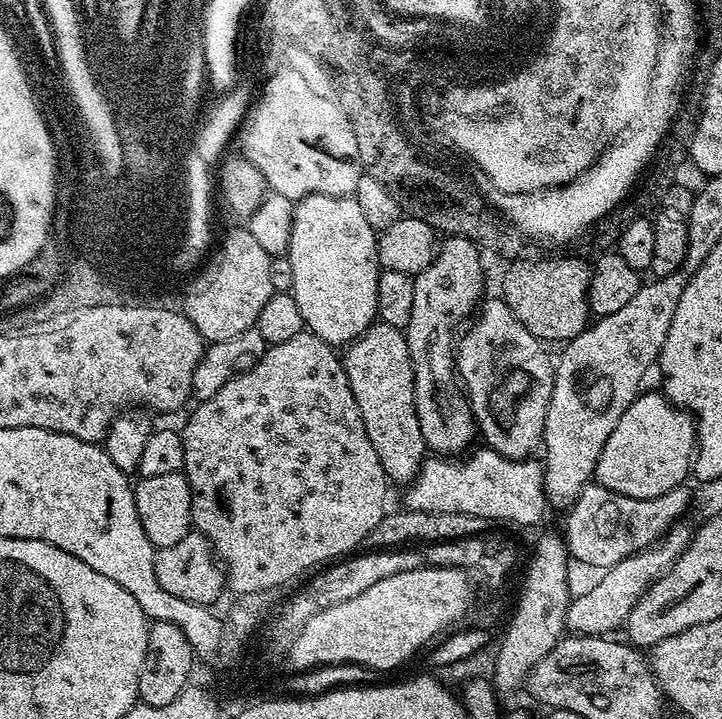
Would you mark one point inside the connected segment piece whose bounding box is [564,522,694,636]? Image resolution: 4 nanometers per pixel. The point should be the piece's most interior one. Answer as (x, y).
(604, 606)

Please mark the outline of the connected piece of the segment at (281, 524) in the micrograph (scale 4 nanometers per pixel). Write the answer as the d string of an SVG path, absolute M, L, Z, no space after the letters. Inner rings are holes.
M307 330L294 334L287 342L278 342L265 351L264 356L250 370L237 376L231 376L214 394L214 398L199 401L196 409L188 416L182 427L184 438L183 474L188 480L192 495L192 523L195 531L201 532L212 543L212 550L217 560L223 562L226 573L226 584L229 589L240 592L241 597L248 598L251 592L268 592L271 588L280 588L291 582L295 576L303 572L311 573L337 558L347 557L357 551L356 547L367 541L368 535L382 522L386 514L384 503L388 500L390 481L382 470L382 462L378 462L378 453L370 446L370 434L366 434L366 426L362 426L362 414L358 414L358 402L350 390L350 382L346 378L343 359L336 356L337 349L327 344Z

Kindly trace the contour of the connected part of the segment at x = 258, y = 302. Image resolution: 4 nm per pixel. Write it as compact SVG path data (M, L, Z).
M247 227L230 229L220 249L214 252L207 257L206 263L195 273L194 278L189 279L186 302L182 306L184 317L196 327L206 342L234 338L247 328L254 328L262 306L270 302L274 291L273 257L262 250L258 242L254 242L254 234L250 234Z

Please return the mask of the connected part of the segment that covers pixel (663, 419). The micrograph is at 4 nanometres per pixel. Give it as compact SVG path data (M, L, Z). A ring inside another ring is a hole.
M641 391L636 401L626 410L626 414L622 414L618 426L614 426L614 434L606 438L606 446L602 446L594 477L595 483L606 486L606 490L614 490L630 498L658 498L658 494L666 494L666 490L681 487L687 481L684 479L693 471L696 421L691 412L676 407L668 401L667 396L656 392Z

